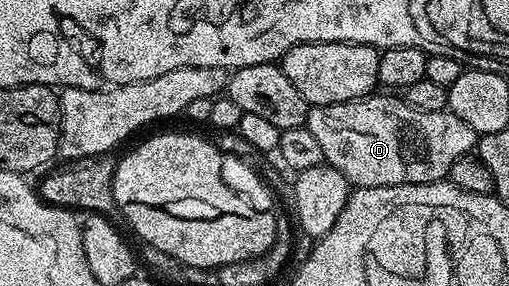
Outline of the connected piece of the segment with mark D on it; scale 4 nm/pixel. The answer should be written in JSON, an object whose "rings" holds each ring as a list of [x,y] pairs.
{"rings":[[[374,93],[346,103],[310,106],[305,126],[323,148],[325,163],[339,169],[354,188],[444,180],[451,165],[470,154],[479,138],[467,121],[459,121],[448,109],[423,113],[423,109],[415,109],[393,93]]]}

